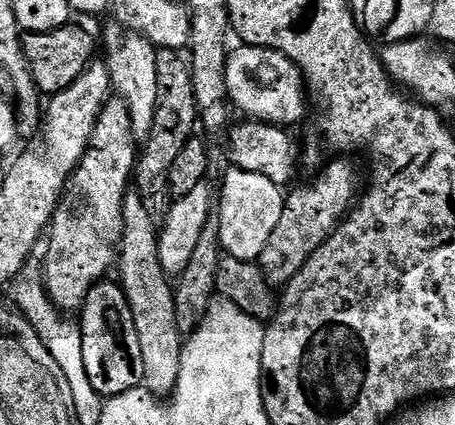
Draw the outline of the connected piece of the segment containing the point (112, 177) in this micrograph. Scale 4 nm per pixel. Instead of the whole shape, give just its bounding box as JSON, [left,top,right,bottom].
[43,96,139,312]

